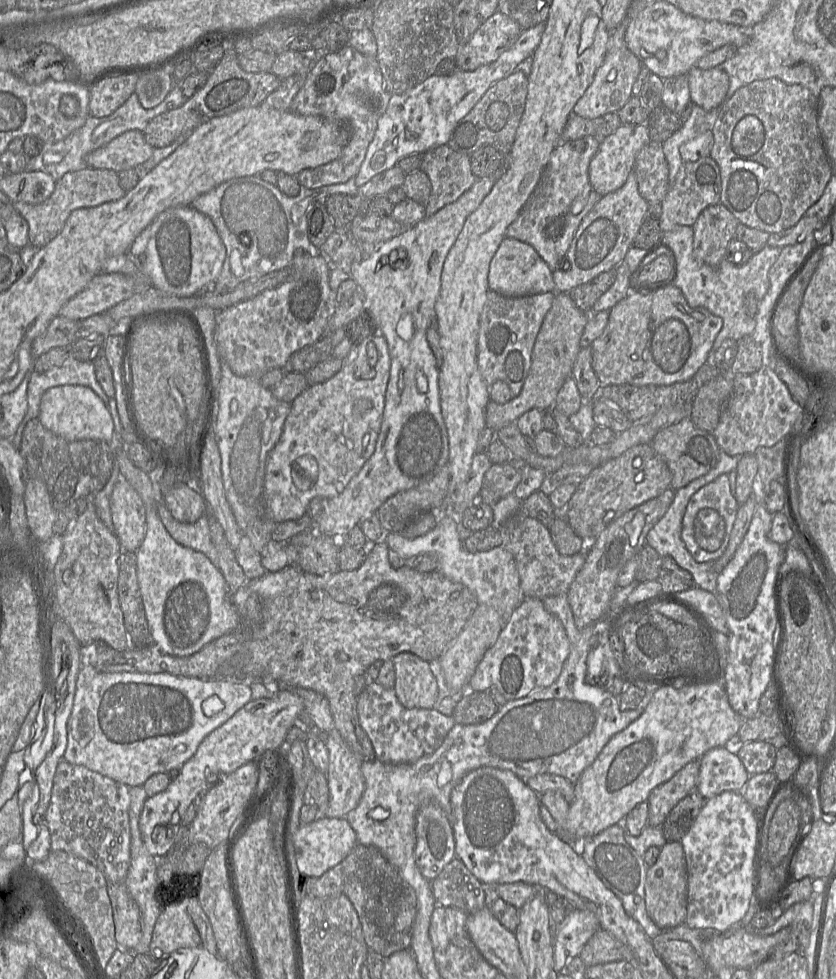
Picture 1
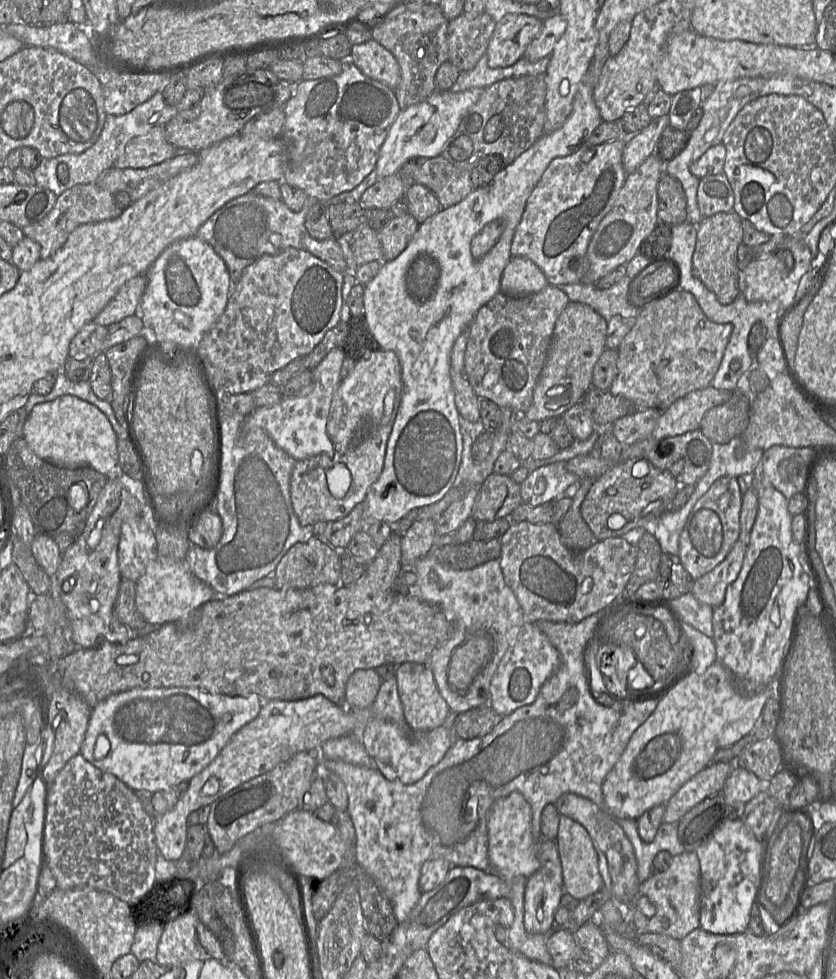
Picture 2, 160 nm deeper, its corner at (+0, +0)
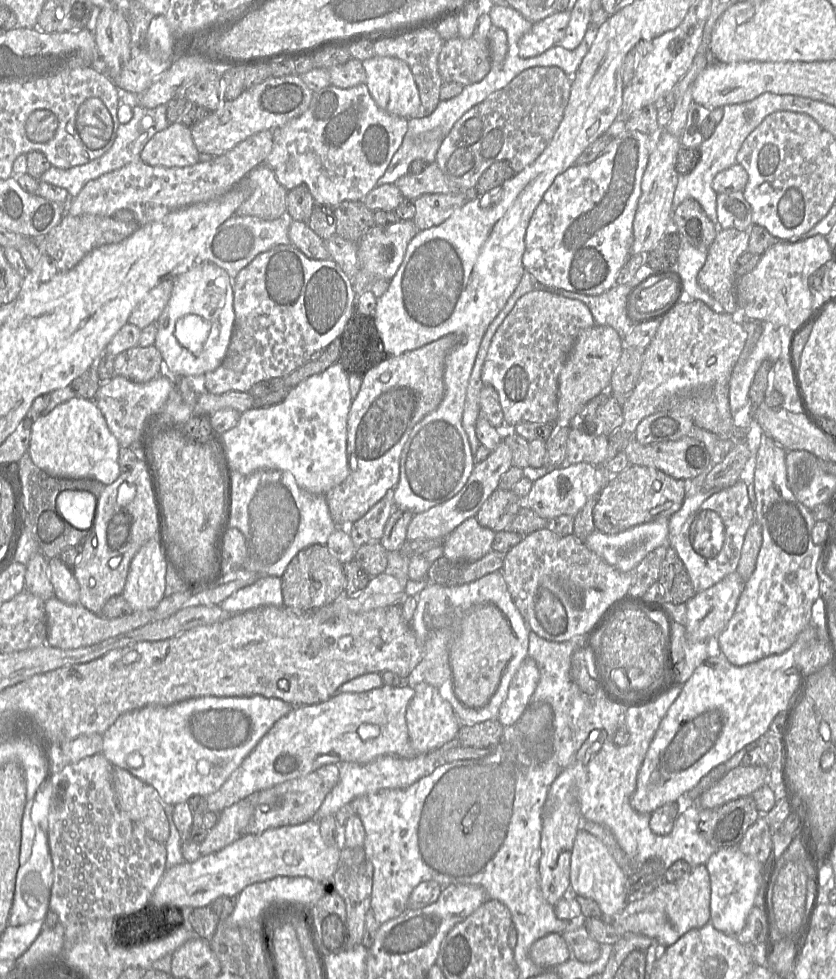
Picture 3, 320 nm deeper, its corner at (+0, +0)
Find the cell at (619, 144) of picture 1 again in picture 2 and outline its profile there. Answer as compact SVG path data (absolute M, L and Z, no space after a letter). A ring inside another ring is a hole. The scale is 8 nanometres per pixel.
M669 117L652 119L642 131L628 137L623 150L623 166L627 174L633 173L649 156L654 155L663 130L669 125Z

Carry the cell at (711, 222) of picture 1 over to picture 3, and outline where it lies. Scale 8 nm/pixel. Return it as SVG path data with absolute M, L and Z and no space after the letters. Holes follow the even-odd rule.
M719 228L717 235L707 250L707 258L697 275L700 286L718 301L725 313L738 315L738 303L735 294L736 263L739 256L748 251L749 233L737 229Z

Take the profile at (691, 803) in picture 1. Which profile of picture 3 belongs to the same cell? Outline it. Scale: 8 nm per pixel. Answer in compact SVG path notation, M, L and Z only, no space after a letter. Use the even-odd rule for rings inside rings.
M752 796L740 797L716 808L701 810L699 830L706 840L717 849L738 847L748 828L761 814Z

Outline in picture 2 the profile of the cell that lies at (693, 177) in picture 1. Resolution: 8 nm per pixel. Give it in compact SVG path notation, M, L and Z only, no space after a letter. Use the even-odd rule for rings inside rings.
M725 173L707 175L700 179L697 203L703 217L734 209L734 191Z

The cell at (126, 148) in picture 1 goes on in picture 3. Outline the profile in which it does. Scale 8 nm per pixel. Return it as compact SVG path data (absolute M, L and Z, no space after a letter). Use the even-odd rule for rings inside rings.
M180 122L155 133L140 154L140 161L152 167L186 167L200 160L190 127Z

